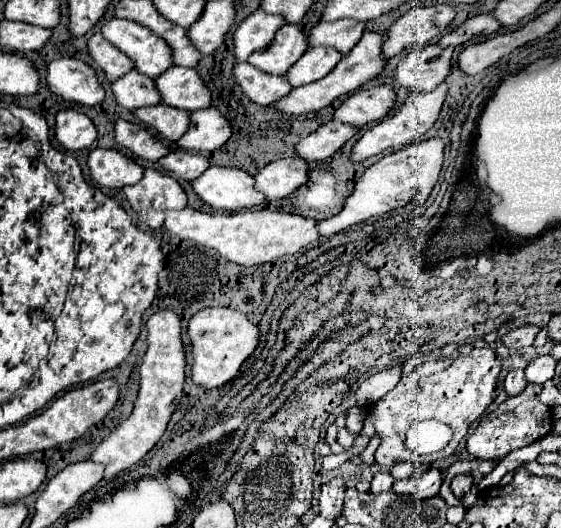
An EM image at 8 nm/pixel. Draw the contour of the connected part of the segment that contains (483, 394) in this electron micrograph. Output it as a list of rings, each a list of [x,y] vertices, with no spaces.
[[[475,347],[469,355],[459,355],[449,367],[429,377],[421,377],[417,371],[403,375],[393,391],[389,391],[375,409],[375,429],[383,437],[379,449],[375,451],[375,461],[379,465],[393,465],[397,461],[413,461],[413,463],[429,463],[435,459],[445,459],[455,453],[459,441],[467,435],[469,425],[479,419],[489,403],[495,399],[497,377],[501,371],[501,359],[491,347]]]

